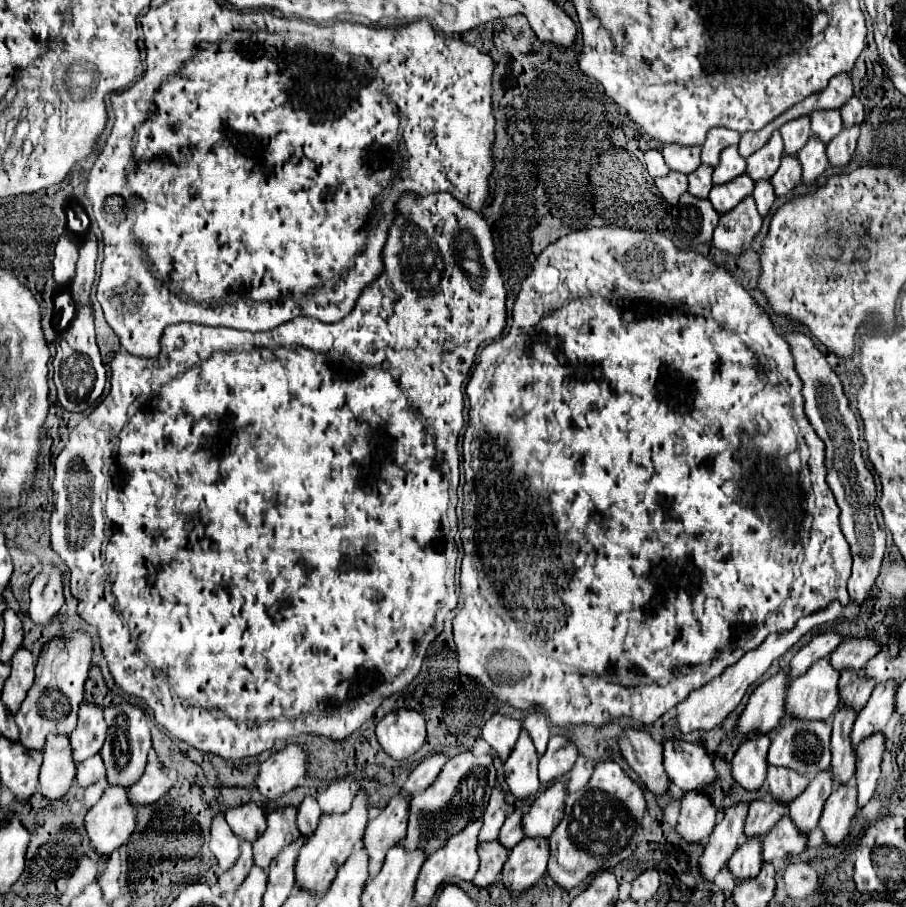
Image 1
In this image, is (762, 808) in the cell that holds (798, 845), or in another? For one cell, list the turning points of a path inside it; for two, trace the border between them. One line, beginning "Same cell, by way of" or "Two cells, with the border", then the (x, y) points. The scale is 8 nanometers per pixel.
Two cells, with the border (763, 837), (766, 836), (773, 825), (779, 822), (781, 817), (788, 814)

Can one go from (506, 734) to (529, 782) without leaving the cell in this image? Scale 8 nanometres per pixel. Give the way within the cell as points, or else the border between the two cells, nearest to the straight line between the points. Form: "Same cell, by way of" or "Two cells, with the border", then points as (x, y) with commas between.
Two cells, with the border (504, 762), (509, 758), (511, 751), (513, 751), (513, 749), (515, 748), (515, 743), (519, 738), (520, 730), (523, 729)

